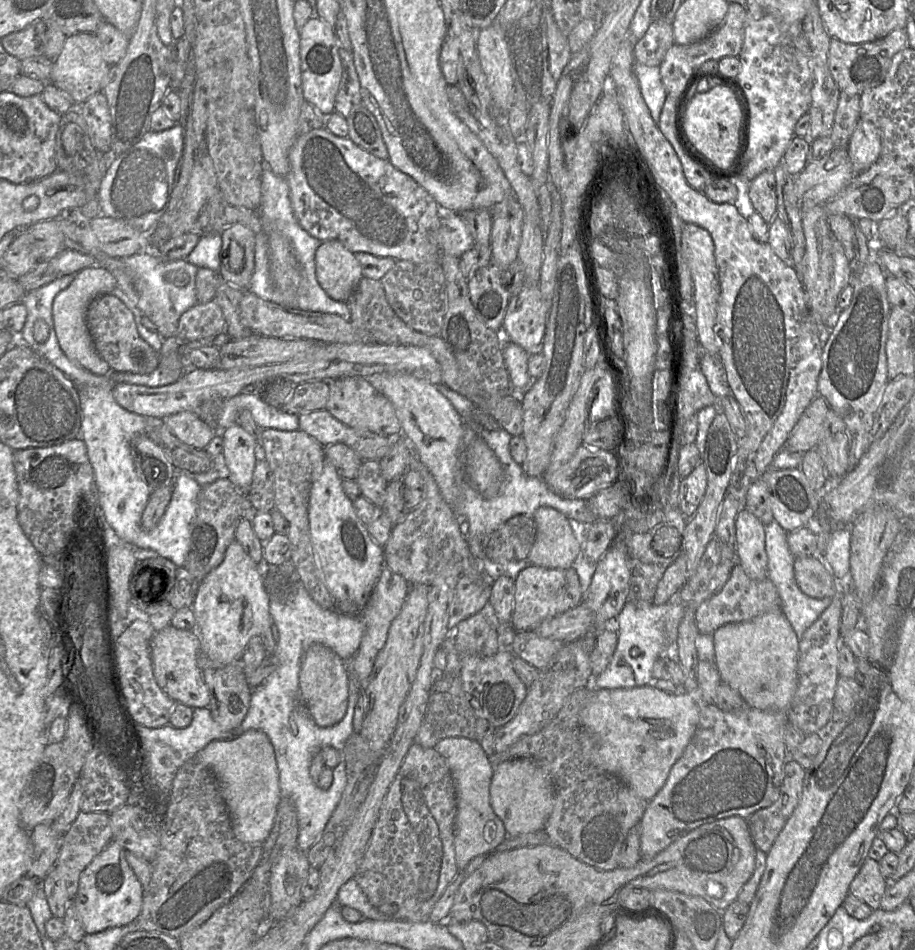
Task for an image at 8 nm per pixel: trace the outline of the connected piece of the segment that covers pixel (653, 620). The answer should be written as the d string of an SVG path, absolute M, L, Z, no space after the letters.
M627 600L615 618L618 641L612 660L600 675L592 677L590 685L597 689L628 689L652 685L665 692L676 694L678 687L675 683L652 679L652 668L659 657L665 657L669 661L677 661L680 664L677 636L686 607L686 604L676 600L663 605Z

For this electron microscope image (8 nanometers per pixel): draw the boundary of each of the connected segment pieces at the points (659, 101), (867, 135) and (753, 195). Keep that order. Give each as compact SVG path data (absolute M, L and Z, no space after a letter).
M635 61L633 70L638 80L641 95L657 124L667 96L660 75L660 66L646 66Z
M859 119L848 142L847 151L857 174L879 159L881 137L872 122Z
M774 170L763 171L746 184L746 193L754 210L770 224L777 211Z

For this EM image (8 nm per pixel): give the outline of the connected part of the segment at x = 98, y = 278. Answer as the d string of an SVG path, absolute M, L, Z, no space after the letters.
M93 265L79 271L73 281L55 297L52 305L53 322L60 348L73 362L97 376L111 370L108 363L97 352L86 324L86 312L93 299L111 293L117 287L114 276L103 266Z

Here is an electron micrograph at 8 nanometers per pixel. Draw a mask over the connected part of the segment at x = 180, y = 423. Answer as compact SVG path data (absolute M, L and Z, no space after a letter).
M183 411L162 420L171 434L195 449L204 450L215 435L213 426L201 420L197 412Z

